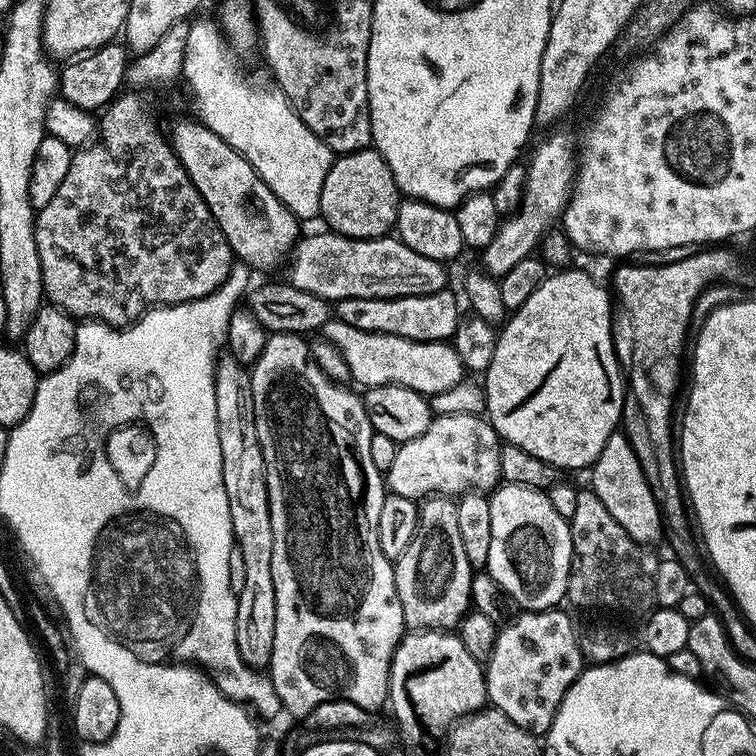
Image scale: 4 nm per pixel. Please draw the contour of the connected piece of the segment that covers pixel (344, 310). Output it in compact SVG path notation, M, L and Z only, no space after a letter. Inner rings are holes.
M451 290L434 294L414 294L402 298L346 298L335 301L335 319L350 322L350 326L358 326L358 330L370 330L382 334L394 334L398 338L411 340L443 340L451 341L454 330L458 326L462 309Z

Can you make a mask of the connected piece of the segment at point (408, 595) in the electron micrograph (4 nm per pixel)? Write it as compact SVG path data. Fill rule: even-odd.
M429 495L421 499L416 513L416 533L394 561L396 570L396 589L398 602L402 602L404 623L412 630L452 630L459 625L460 619L470 610L472 591L470 582L474 575L472 563L466 558L462 538L458 535L458 510L456 500L450 496Z

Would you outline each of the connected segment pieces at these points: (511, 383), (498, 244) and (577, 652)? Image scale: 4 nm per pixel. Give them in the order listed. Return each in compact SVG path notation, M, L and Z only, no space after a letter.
M568 266L563 270L553 271L556 272L553 276L552 273L545 275L542 286L538 286L538 290L534 290L534 294L530 294L530 298L526 298L526 302L522 302L522 306L515 309L507 317L503 327L499 329L494 346L494 358L490 358L490 366L482 374L482 380L484 380L484 384L482 383L483 411L486 413L487 420L491 422L492 429L499 434L503 443L522 446L522 450L534 454L534 458L542 458L542 462L550 462L558 470L564 470L564 468L588 470L596 463L598 454L602 454L602 446L606 446L606 438L610 438L610 434L621 427L622 417L626 411L626 376L622 368L620 372L620 360L616 357L619 356L618 349L612 341L613 297L610 295L609 289L607 287L604 289L590 273L572 267Z
M556 132L548 136L532 152L532 161L527 161L528 181L524 187L524 198L515 212L505 215L500 221L500 228L490 243L482 249L484 255L483 271L494 277L502 277L522 258L533 255L539 249L540 242L553 227L552 224L561 219L564 208L572 193L572 182L576 179L578 152L574 140Z
M559 607L547 608L544 612L525 612L512 617L497 631L494 648L483 665L484 681L491 707L502 710L510 722L518 722L522 730L533 736L543 737L554 722L554 714L570 686L586 667L581 637L576 637L576 628L566 613Z

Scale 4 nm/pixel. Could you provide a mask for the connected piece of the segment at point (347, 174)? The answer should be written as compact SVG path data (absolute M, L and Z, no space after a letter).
M369 146L357 152L345 152L333 159L326 174L326 182L322 182L320 216L328 223L325 225L339 236L349 236L355 240L373 240L379 236L387 236L395 229L401 199L402 193L394 182L394 174L390 174L390 166L386 166L375 147Z

